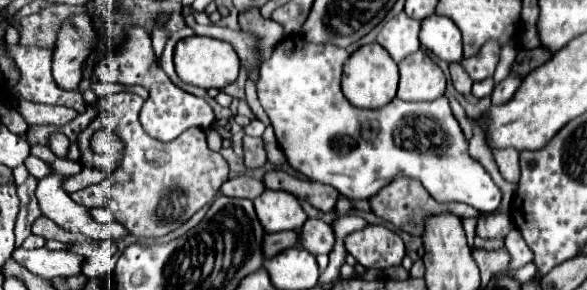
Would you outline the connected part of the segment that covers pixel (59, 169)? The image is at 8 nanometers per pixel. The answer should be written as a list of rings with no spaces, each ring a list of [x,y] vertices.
[[[33,144],[31,146],[31,154],[41,158],[49,168],[51,172],[39,180],[37,184],[37,198],[39,198],[39,206],[41,206],[41,212],[43,216],[51,218],[55,224],[59,224],[61,228],[67,228],[69,232],[75,232],[75,234],[83,234],[83,236],[89,236],[93,240],[115,240],[115,238],[121,238],[127,234],[125,226],[121,226],[119,222],[111,222],[111,224],[99,224],[99,222],[93,222],[91,216],[89,216],[89,210],[85,210],[83,206],[77,206],[69,194],[65,194],[63,190],[63,180],[77,174],[81,170],[81,164],[79,162],[73,162],[73,160],[63,160],[63,158],[57,158],[45,144]]]

